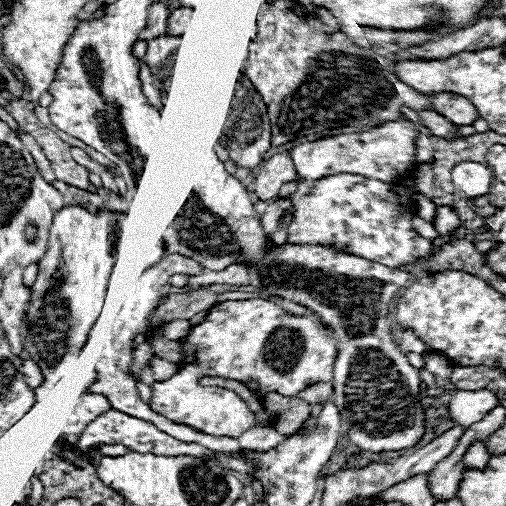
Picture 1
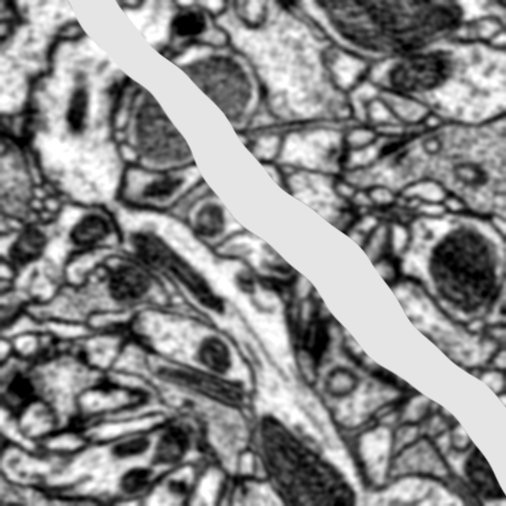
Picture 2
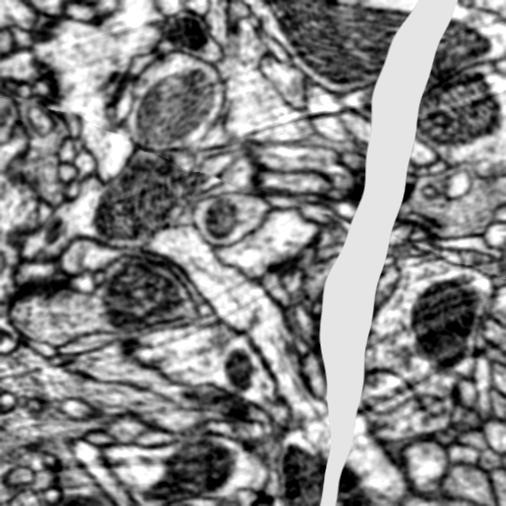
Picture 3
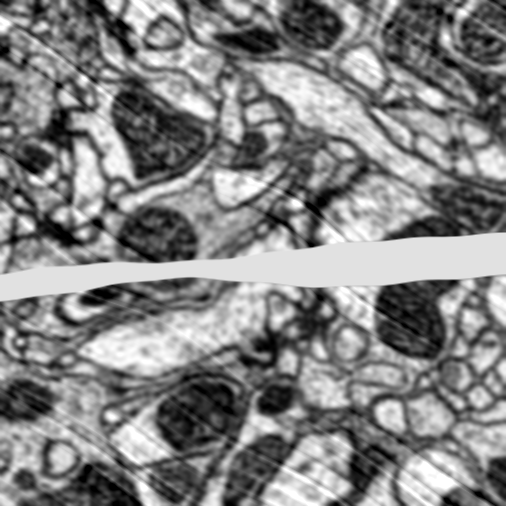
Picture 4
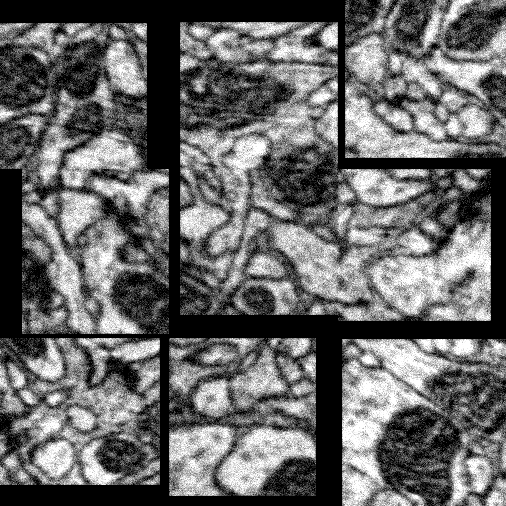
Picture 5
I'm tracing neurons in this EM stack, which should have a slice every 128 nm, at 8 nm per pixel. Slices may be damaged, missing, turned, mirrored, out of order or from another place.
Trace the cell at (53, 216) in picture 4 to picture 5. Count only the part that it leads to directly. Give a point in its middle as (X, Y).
(85, 420)

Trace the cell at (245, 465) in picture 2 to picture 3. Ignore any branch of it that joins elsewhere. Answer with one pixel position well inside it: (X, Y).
(209, 466)

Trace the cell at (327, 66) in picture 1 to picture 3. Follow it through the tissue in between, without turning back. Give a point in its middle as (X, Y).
(254, 113)

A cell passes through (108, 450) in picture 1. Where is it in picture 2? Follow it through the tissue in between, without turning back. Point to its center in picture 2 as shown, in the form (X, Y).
(60, 443)

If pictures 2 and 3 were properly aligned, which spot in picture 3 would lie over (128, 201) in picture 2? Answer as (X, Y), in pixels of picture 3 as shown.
(140, 198)

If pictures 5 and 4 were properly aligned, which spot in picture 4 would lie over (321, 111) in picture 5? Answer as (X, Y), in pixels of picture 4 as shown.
(110, 422)

